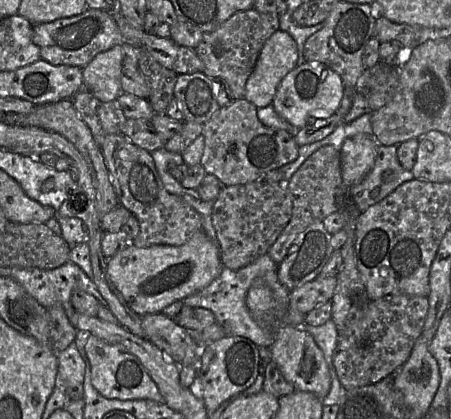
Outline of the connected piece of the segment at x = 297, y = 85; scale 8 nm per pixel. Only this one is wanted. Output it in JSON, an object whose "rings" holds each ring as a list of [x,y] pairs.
{"rings":[[[305,62],[283,78],[272,104],[281,118],[301,129],[316,119],[327,119],[335,114],[340,107],[344,92],[343,81],[335,71],[320,62]]]}

